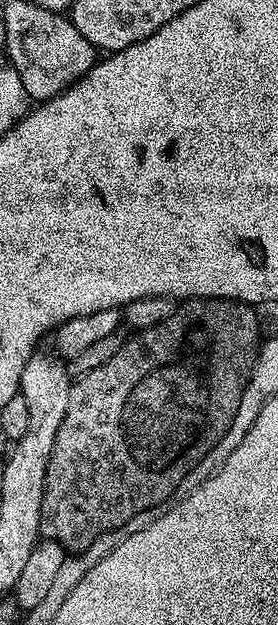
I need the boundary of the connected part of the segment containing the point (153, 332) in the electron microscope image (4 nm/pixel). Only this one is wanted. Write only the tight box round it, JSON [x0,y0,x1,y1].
[43,299,258,547]

